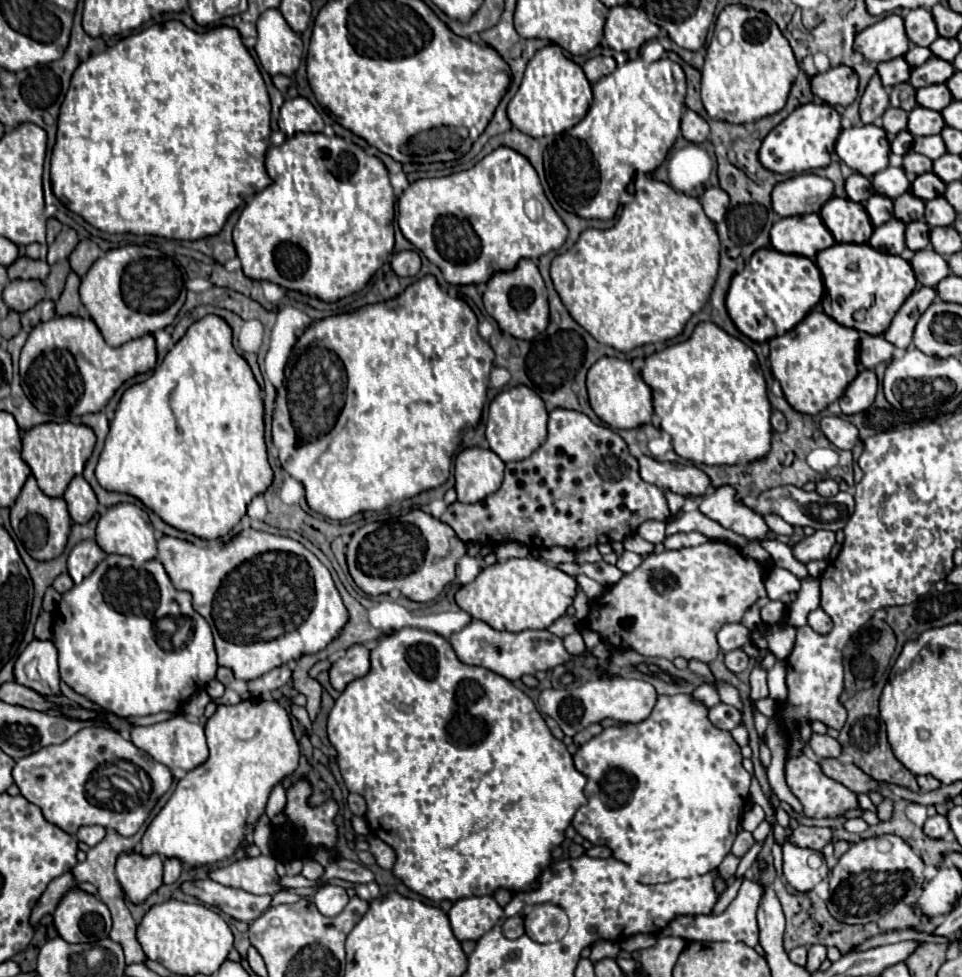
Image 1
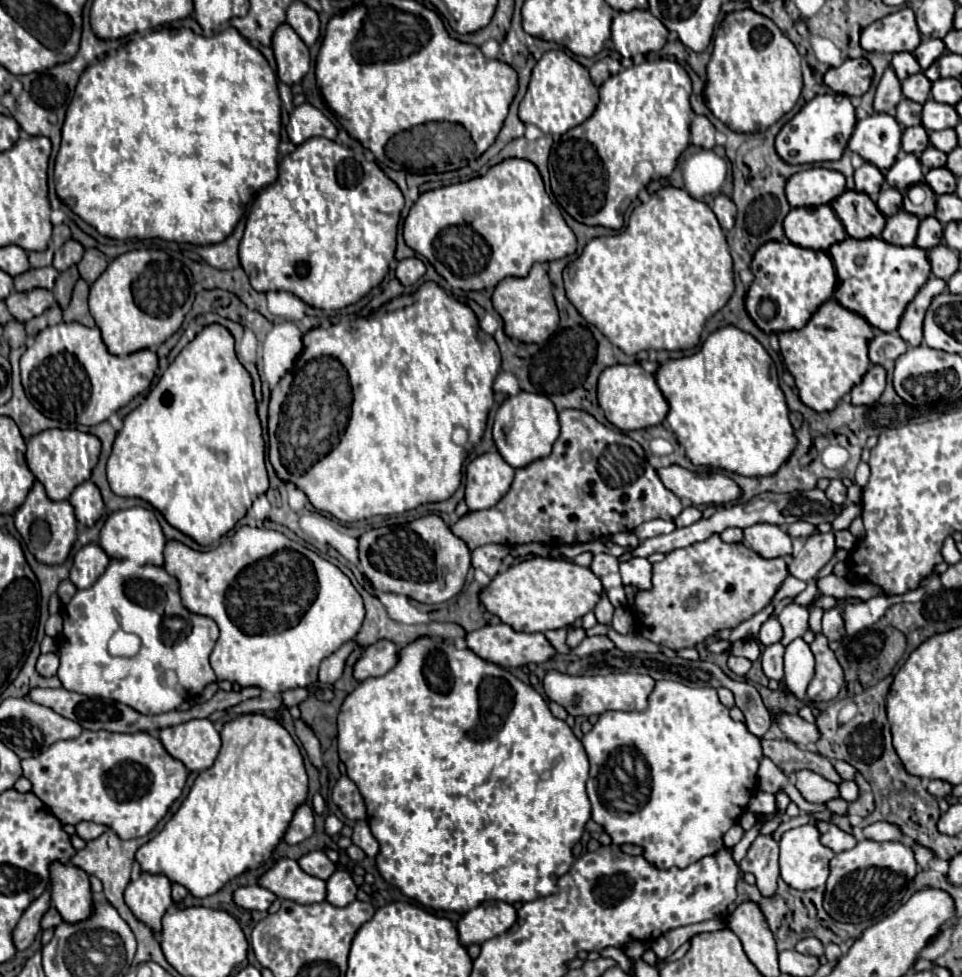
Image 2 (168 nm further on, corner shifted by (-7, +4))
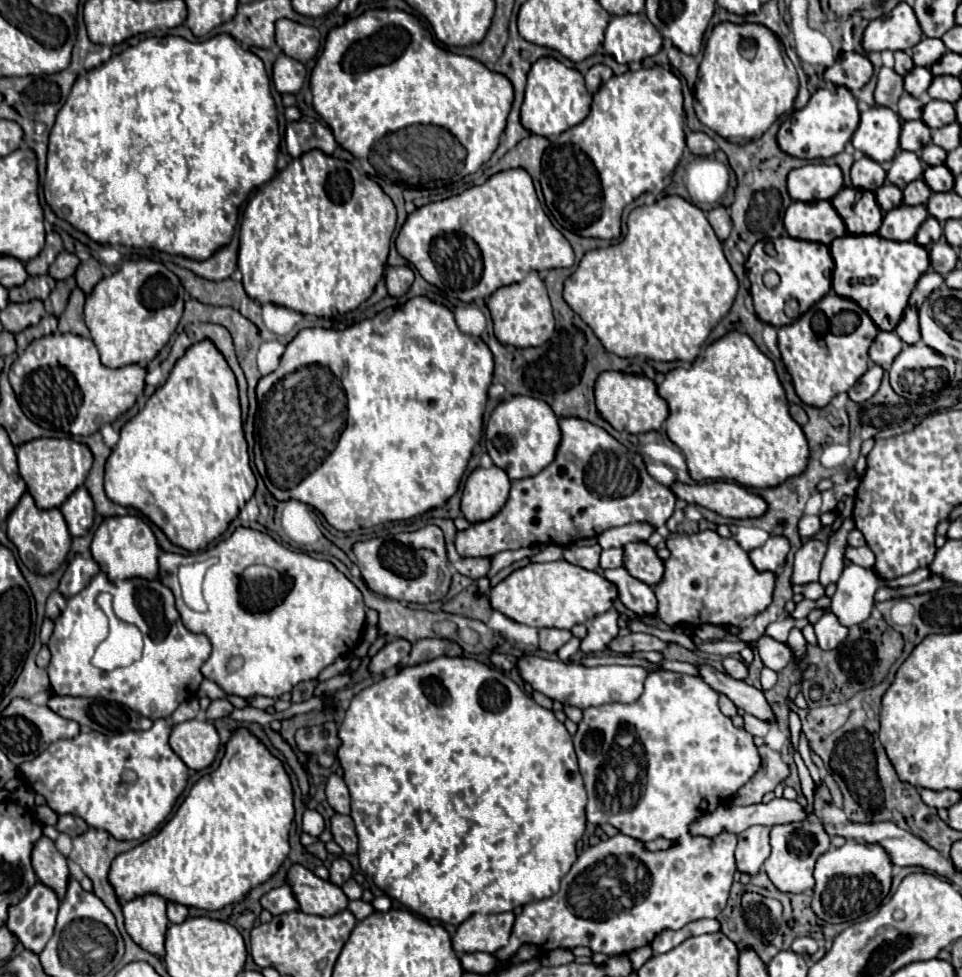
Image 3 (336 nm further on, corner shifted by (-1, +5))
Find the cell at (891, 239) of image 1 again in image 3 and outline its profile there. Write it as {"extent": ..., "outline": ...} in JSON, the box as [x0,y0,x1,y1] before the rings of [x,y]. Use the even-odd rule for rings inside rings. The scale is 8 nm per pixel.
{"extent":[878,205,928,241],"outline":[[[900,205],[884,215],[878,235],[892,241],[914,241],[914,235],[926,217],[928,211],[924,205],[916,205],[916,207]]]}

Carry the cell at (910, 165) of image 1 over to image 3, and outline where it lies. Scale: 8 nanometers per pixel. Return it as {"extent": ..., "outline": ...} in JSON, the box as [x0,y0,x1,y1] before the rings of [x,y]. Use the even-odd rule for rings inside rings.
{"extent":[920,143,946,165],"outline":[[[928,143],[928,145],[922,149],[920,159],[922,159],[926,165],[942,165],[942,163],[946,161],[946,151],[940,149],[938,145]]]}

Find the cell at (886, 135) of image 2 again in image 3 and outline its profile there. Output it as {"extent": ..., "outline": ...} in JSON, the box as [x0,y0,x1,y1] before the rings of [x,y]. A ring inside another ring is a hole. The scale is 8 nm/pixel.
{"extent":[852,107,900,163],"outline":[[[872,107],[860,117],[860,125],[852,137],[854,149],[866,157],[886,163],[894,157],[900,137],[900,117],[888,107]]]}

